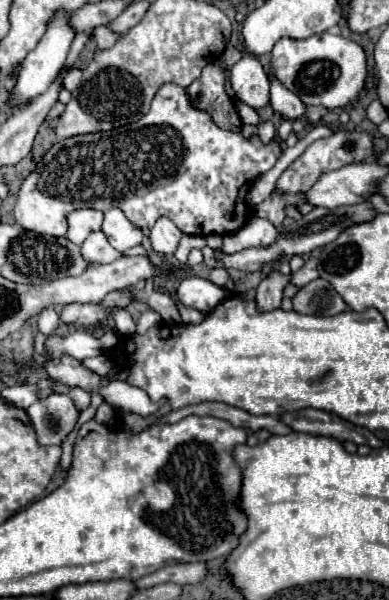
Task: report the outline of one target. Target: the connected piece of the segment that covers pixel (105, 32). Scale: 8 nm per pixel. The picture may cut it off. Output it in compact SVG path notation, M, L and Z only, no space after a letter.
M98 26L96 30L92 30L92 40L96 42L96 48L110 48L114 46L114 42L118 40L118 34L110 32L106 26Z

